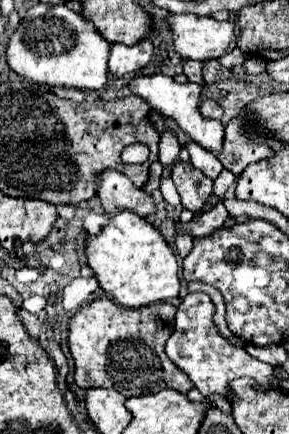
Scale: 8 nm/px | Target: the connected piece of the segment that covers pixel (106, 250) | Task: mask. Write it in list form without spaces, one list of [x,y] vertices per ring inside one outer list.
[[[121,210],[113,214],[109,218],[109,224],[103,226],[99,234],[87,236],[85,256],[87,256],[87,266],[95,272],[99,288],[105,290],[105,294],[123,308],[141,308],[141,306],[149,306],[155,302],[171,300],[179,294],[179,266],[177,266],[177,258],[173,250],[167,246],[159,230],[155,230],[145,218],[129,210]]]

